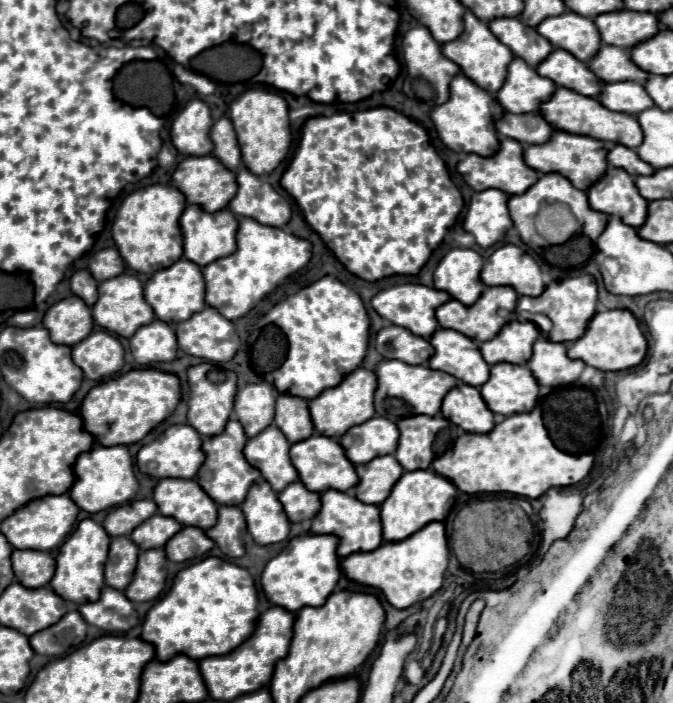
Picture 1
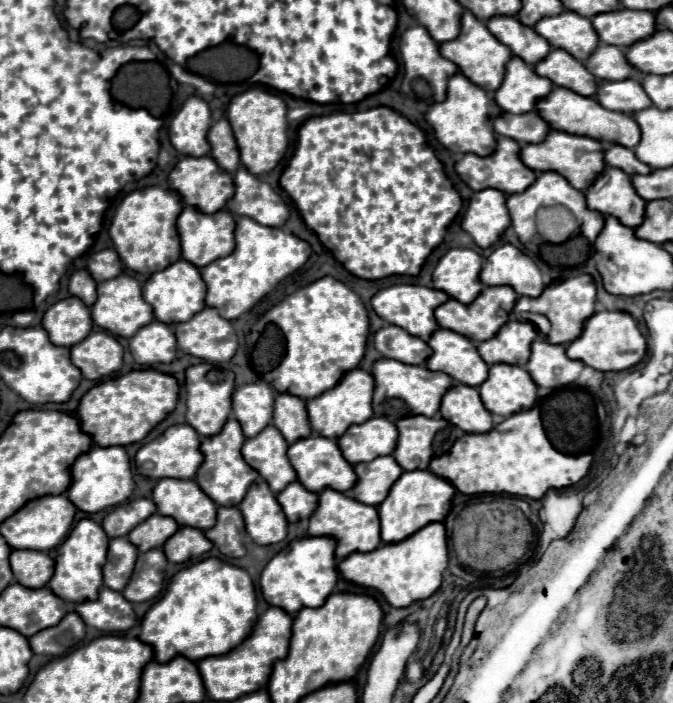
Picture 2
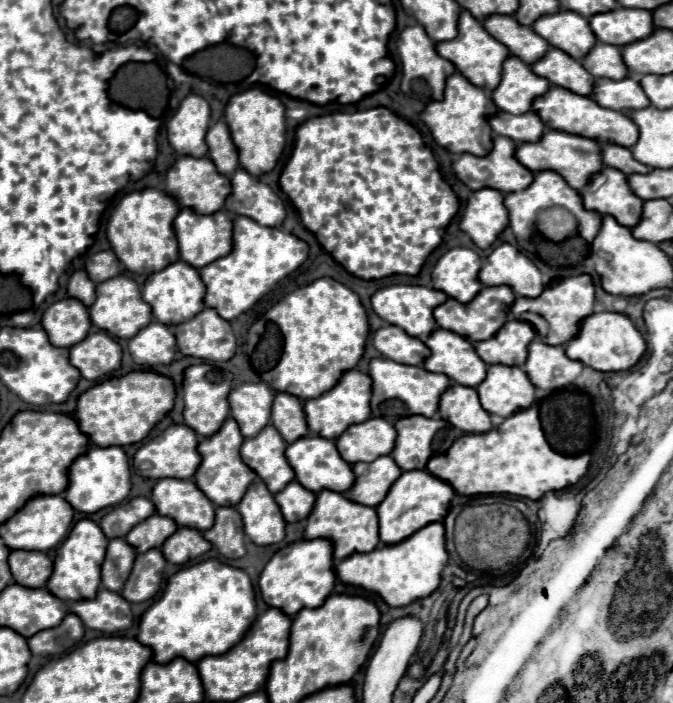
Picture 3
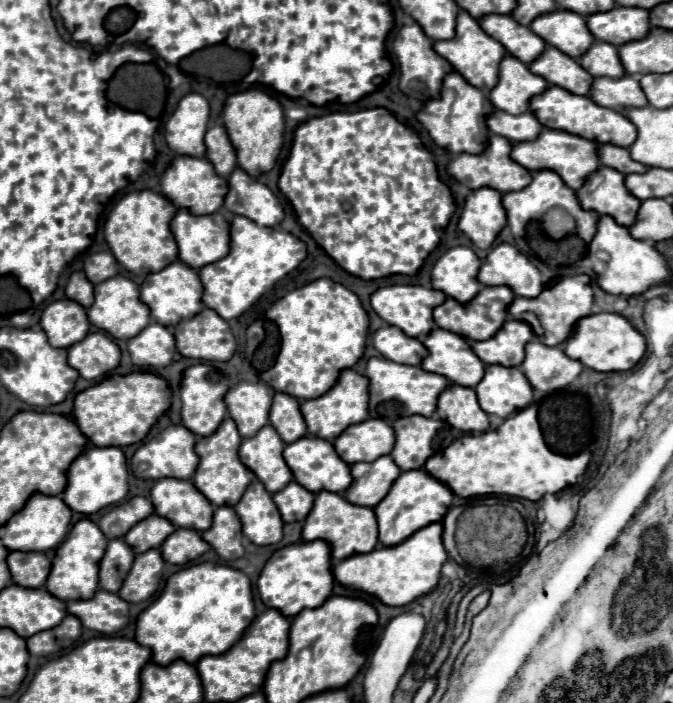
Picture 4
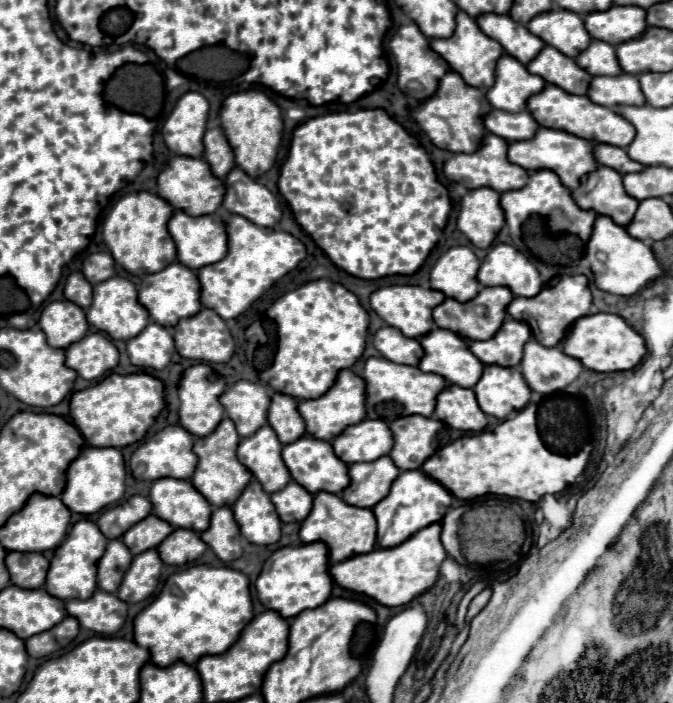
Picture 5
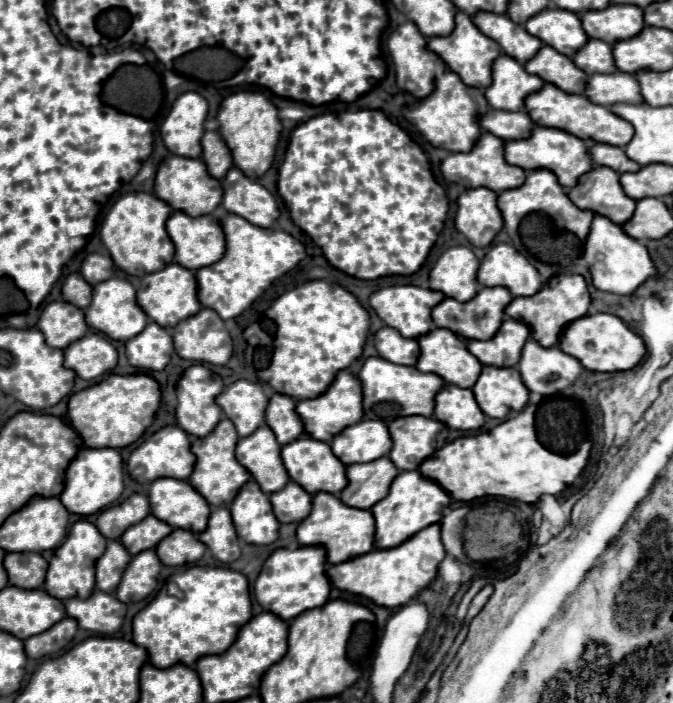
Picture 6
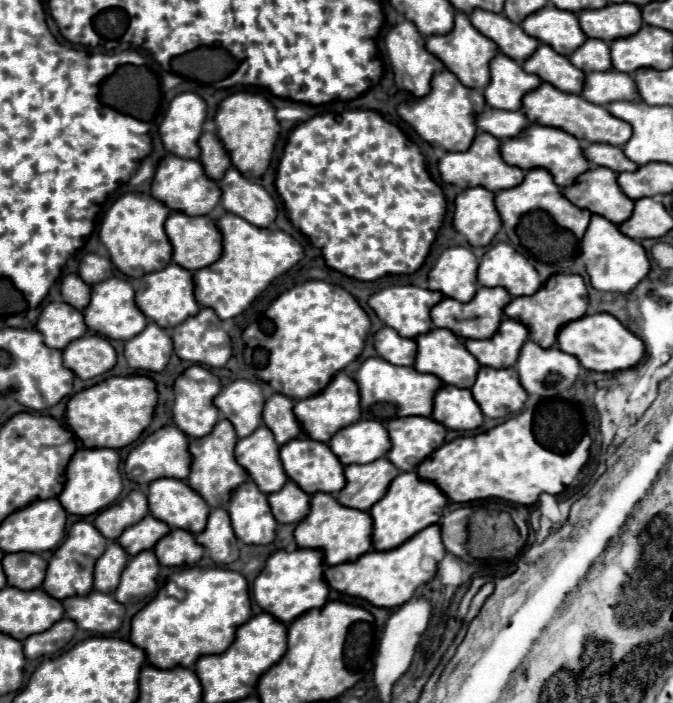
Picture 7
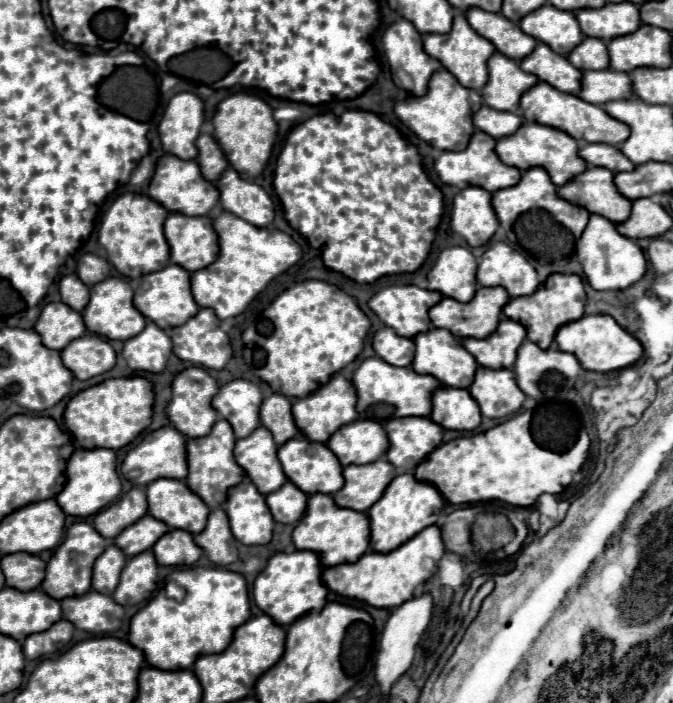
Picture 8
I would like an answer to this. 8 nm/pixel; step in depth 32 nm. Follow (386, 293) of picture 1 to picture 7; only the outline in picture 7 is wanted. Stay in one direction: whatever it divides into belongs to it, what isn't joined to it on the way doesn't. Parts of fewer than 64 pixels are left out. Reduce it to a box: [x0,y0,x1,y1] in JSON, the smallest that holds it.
[368,286,444,338]

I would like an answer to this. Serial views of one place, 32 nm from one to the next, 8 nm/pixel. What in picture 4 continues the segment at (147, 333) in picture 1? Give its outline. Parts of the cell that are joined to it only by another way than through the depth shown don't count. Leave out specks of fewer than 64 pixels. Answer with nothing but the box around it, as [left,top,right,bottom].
[128,322,176,368]

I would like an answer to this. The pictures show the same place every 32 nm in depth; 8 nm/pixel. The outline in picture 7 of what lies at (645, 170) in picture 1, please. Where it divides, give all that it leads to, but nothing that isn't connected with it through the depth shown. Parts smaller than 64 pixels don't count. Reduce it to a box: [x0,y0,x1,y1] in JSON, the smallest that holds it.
[584,144,638,172]

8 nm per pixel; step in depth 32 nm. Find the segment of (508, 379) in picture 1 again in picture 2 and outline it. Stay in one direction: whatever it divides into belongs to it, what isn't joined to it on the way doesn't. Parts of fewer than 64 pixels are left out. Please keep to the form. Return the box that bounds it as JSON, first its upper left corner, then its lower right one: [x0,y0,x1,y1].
[478,364,536,416]

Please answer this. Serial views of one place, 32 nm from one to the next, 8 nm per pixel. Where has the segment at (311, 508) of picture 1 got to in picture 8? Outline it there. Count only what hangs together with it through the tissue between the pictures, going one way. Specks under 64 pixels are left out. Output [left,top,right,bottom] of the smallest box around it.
[266,480,308,524]

